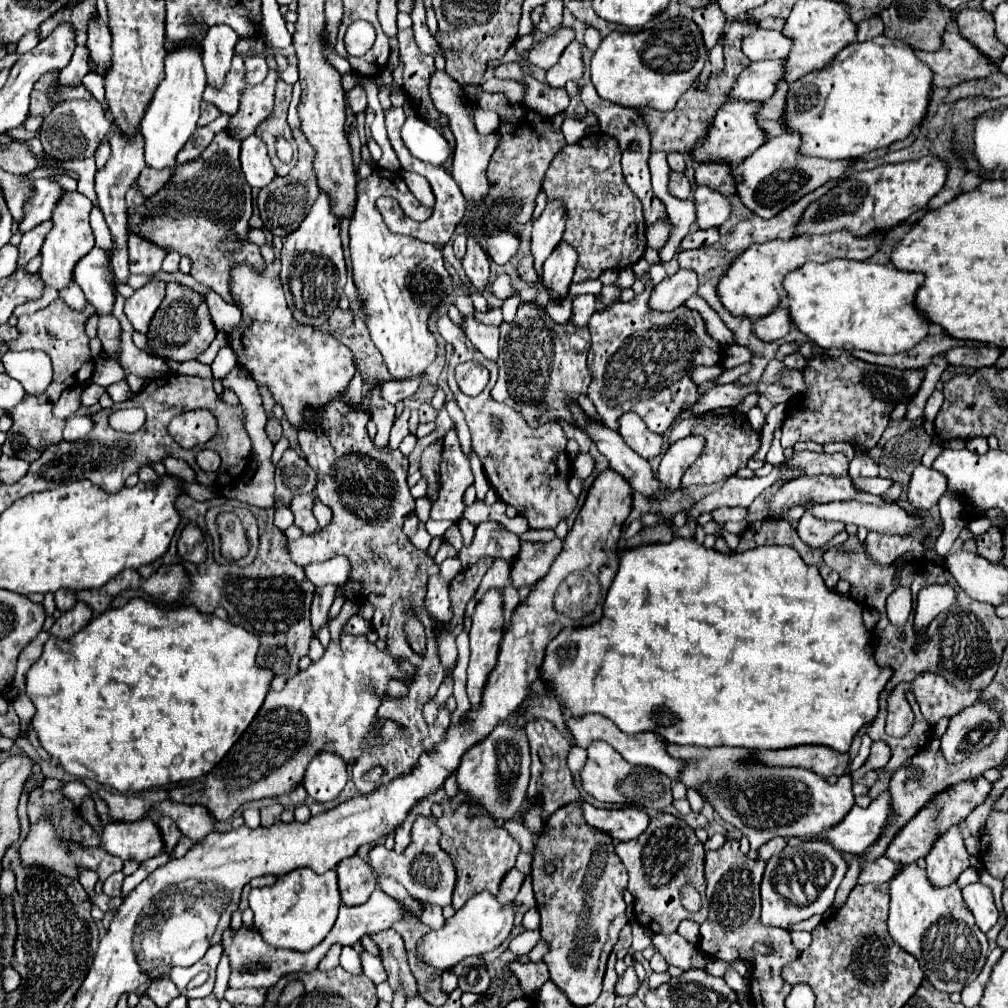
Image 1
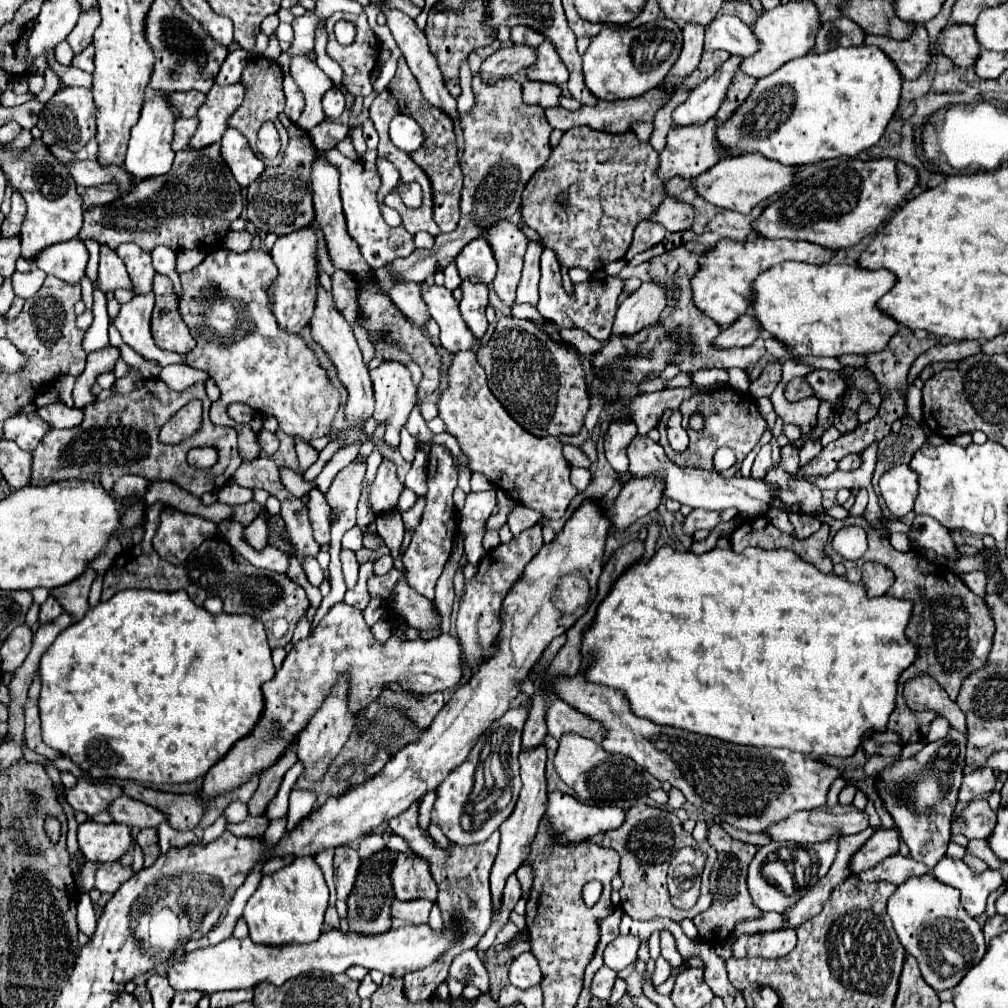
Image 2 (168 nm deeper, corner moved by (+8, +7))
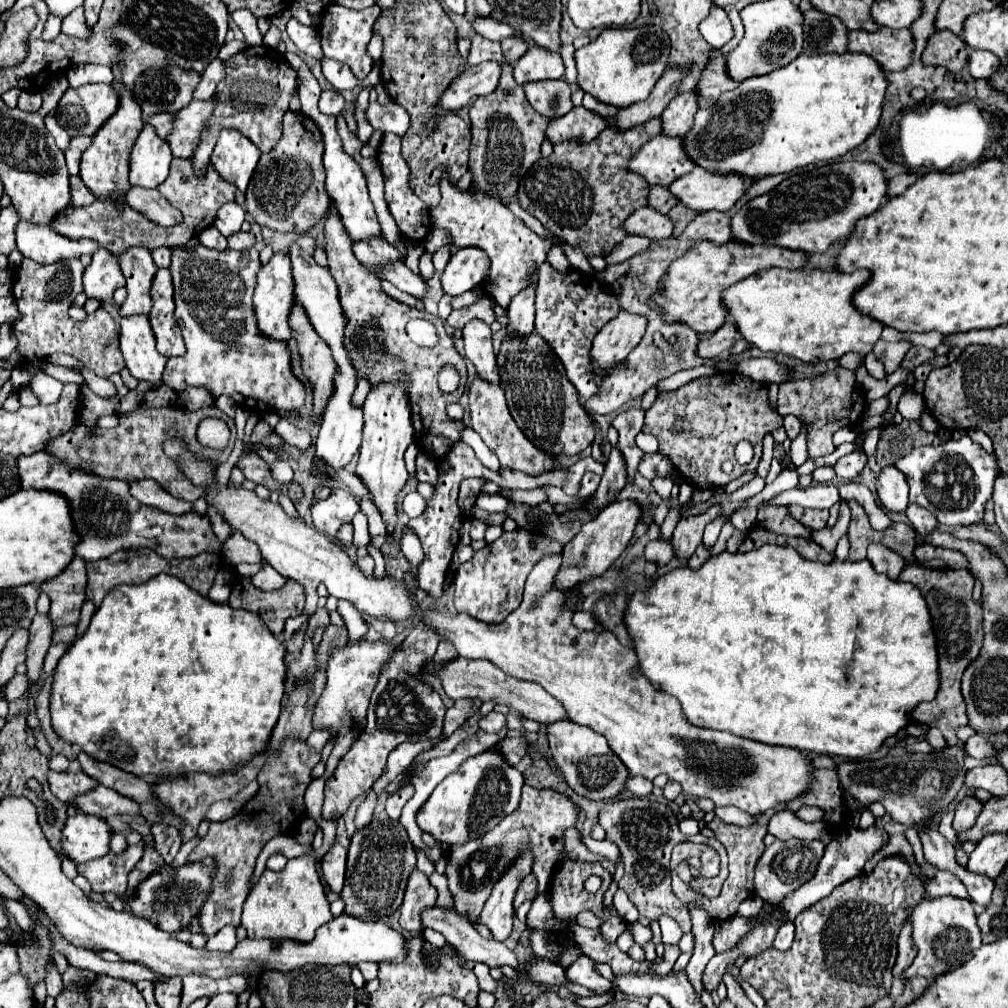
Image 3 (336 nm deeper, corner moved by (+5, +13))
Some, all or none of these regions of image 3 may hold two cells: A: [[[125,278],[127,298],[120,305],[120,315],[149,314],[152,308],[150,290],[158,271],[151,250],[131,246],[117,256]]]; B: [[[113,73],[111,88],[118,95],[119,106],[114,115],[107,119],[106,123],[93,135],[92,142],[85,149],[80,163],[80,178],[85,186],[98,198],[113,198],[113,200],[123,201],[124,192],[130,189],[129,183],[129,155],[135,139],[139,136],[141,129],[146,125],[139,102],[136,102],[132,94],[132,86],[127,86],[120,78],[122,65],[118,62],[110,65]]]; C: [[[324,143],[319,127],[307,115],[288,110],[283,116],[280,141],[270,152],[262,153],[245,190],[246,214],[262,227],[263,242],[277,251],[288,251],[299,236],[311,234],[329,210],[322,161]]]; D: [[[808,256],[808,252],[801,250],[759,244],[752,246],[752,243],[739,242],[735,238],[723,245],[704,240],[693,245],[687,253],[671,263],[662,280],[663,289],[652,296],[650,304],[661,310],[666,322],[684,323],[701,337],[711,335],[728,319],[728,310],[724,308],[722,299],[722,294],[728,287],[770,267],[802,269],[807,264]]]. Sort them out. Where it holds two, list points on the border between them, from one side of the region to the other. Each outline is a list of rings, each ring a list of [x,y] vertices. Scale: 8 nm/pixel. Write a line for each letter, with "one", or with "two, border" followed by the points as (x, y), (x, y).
A: one
B: one
C: two, border (262, 227), (266, 226), (285, 233), (293, 232), (298, 236)
D: one

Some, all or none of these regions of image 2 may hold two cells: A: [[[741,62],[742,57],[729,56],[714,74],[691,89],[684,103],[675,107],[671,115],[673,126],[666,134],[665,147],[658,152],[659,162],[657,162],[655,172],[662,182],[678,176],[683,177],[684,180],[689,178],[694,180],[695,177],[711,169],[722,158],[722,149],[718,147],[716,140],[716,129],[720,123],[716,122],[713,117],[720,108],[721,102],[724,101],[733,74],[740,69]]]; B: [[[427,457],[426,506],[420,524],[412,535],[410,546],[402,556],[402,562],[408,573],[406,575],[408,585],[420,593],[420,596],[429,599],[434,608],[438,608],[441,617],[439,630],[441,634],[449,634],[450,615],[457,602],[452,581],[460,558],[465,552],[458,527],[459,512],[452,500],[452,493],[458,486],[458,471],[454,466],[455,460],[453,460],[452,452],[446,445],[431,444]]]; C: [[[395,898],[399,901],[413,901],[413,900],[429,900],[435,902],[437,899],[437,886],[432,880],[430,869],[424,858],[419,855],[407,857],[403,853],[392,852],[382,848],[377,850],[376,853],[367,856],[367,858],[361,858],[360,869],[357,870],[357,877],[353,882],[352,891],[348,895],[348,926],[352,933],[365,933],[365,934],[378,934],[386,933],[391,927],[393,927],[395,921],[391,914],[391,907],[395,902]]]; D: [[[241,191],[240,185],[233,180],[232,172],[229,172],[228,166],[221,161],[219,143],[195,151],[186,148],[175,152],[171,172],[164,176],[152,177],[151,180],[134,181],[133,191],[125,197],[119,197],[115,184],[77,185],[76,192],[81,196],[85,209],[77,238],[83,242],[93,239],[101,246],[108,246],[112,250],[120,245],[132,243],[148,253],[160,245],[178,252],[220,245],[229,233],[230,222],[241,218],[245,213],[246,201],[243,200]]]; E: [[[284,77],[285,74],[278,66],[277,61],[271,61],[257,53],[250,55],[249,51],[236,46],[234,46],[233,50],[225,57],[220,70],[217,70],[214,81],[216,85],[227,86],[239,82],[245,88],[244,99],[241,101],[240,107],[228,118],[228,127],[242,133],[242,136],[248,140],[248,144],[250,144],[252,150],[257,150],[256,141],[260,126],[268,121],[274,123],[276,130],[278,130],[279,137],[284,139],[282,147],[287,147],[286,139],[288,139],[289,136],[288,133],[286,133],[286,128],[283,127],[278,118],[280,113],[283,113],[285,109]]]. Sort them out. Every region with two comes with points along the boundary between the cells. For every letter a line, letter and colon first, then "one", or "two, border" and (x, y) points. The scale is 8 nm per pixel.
A: two, border (712, 119), (705, 123), (690, 126), (673, 126)
B: two, border (459, 535), (454, 538), (449, 556), (435, 582), (434, 604)
C: two, border (395, 852), (390, 879), (396, 897)
D: two, border (119, 197), (105, 204), (91, 206), (85, 210)
E: two, border (250, 55), (243, 66), (239, 81)

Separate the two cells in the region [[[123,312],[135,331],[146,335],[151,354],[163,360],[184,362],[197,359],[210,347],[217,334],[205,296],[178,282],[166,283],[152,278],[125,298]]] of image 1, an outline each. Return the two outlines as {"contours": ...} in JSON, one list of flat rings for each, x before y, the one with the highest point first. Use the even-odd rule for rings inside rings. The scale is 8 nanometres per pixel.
{"contours":[[[152,278,142,288,138,288,131,296,125,298,123,312,135,331,141,334,147,333,156,309,164,300,166,284,164,280]],[[167,282,165,297,156,309,146,339,151,354,163,360,184,362,197,359,216,337,217,329,205,296,178,282]]]}

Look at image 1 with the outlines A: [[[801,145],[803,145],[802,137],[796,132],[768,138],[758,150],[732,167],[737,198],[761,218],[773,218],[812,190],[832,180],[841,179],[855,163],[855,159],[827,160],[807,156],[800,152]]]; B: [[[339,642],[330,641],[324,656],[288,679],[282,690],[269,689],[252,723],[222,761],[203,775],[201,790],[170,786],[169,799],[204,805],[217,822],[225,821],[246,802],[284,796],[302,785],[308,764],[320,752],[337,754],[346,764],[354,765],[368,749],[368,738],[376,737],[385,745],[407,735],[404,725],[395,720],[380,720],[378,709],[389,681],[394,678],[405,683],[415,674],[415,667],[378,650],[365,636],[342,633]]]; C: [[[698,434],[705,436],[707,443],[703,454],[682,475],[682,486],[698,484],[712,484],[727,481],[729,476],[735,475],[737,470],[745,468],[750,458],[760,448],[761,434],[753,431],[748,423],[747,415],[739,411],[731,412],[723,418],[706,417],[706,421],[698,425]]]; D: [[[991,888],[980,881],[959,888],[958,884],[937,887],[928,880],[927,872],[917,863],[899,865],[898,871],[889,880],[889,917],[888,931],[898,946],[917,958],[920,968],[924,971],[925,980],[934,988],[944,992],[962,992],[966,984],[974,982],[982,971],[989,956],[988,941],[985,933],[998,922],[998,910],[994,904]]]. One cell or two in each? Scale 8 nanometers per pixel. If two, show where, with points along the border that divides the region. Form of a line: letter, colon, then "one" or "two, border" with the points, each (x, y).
A: one
B: one
C: one
D: two, border (961, 889), (961, 894), (967, 908), (973, 915), (975, 923), (984, 933)

